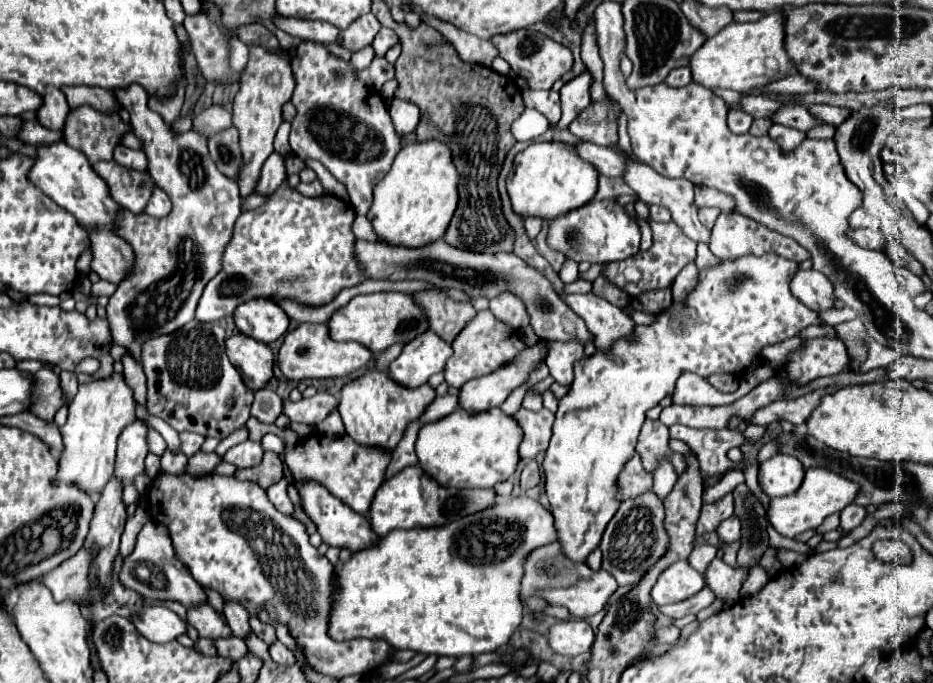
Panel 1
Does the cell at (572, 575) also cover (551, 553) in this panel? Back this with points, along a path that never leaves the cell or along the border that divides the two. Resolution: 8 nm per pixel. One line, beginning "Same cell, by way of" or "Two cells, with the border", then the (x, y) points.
Same cell, by way of (560, 566)

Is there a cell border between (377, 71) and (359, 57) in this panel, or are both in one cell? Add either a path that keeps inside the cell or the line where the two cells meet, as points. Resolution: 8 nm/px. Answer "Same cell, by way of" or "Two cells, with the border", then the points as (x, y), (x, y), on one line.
Two cells, with the border (354, 71), (365, 70), (366, 68), (368, 68), (368, 66), (370, 66), (372, 60), (376, 56)

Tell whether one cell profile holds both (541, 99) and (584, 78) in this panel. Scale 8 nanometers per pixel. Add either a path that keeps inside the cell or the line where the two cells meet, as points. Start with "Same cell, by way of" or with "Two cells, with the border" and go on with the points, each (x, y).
Two cells, with the border (549, 125), (556, 125), (561, 118), (562, 109), (559, 92)

